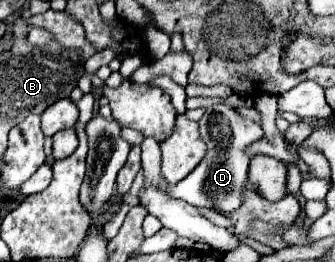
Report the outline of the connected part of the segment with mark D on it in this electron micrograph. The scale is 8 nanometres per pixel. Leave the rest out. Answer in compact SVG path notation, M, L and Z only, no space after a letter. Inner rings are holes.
M214 104L200 120L200 136L206 142L208 154L202 158L200 166L196 166L196 170L192 170L188 178L184 178L184 182L178 182L170 190L170 196L184 200L196 208L214 208L226 214L234 212L240 208L242 190L248 184L250 156L246 156L246 148L264 136L262 126L254 120L242 118L234 112L234 108L226 104Z

